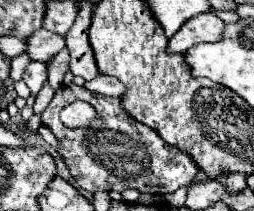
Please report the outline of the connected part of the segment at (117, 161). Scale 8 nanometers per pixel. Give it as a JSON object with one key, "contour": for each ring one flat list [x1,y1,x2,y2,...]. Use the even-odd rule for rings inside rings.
{"contour":[[74,83,62,85,54,93,54,99,42,113,42,125,46,125,58,137,58,141,62,143,58,153,64,157,78,185,90,193,96,193,96,191,122,193,134,187,140,193,164,195,186,185,200,171,196,163,192,163,190,155,180,153,178,147,164,143,164,139,160,139,156,131,148,129,148,125,132,119,132,115,128,115,124,107,120,107,118,99,92,95,92,91,88,91,86,87,78,87],[76,99,82,99,94,105,96,111,100,111,100,115,104,117,104,123,90,129,74,129,74,131,66,129,64,123,60,121,60,111,64,105]]}

